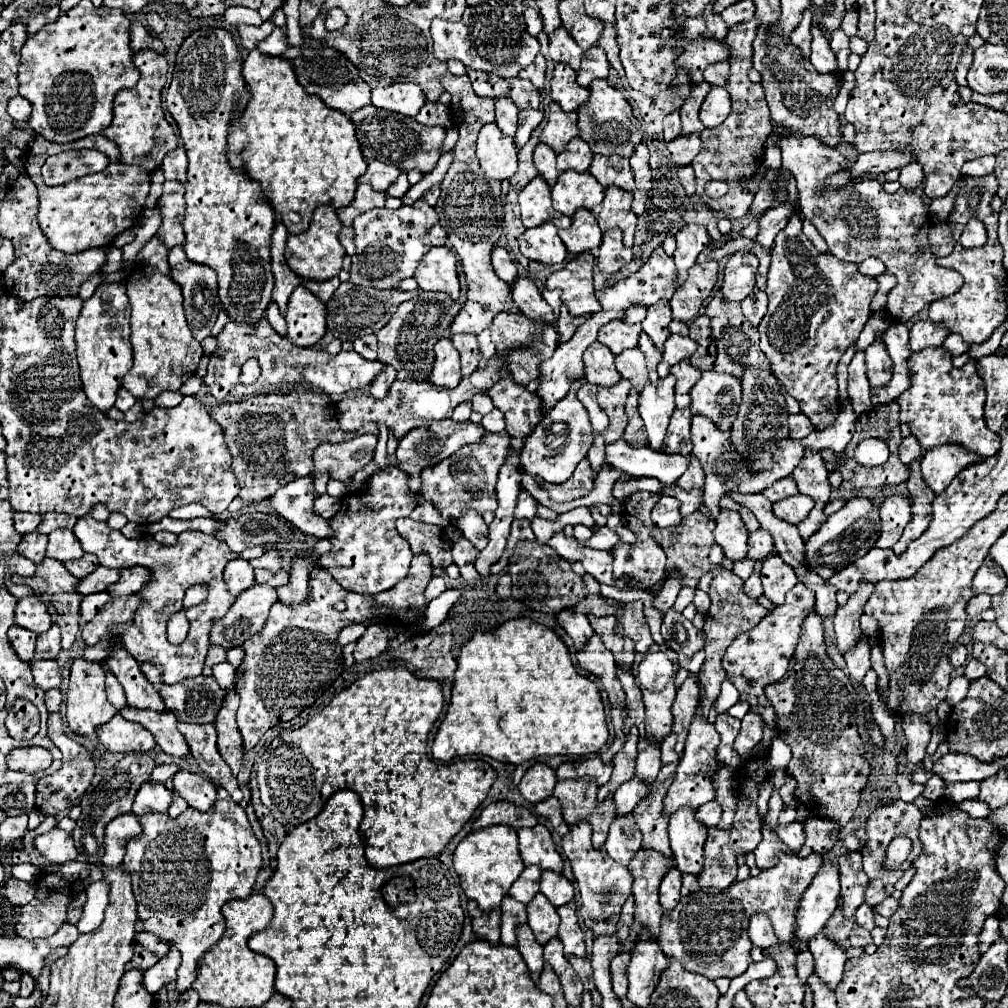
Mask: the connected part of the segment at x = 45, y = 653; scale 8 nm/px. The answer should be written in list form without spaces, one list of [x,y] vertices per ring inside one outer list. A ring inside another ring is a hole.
[[[52,625],[46,633],[38,635],[34,659],[56,659],[58,651],[60,651],[60,629],[58,625]]]

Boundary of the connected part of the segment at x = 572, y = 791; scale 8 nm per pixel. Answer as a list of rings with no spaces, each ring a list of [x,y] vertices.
[[[584,777],[558,781],[554,795],[562,805],[564,821],[568,821],[568,825],[574,825],[578,821],[590,823],[594,829],[592,845],[602,847],[608,835],[608,827],[616,819],[616,807],[612,797],[608,797],[604,803],[598,803],[596,791],[598,791],[596,781]]]

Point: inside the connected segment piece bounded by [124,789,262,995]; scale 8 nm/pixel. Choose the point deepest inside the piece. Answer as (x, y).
(183, 870)

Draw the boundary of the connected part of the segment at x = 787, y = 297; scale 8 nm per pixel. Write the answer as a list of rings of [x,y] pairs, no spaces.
[[[794,211],[792,217],[788,219],[788,225],[776,235],[774,245],[772,245],[772,251],[770,251],[770,257],[772,257],[772,263],[770,263],[768,285],[766,285],[766,295],[768,295],[770,303],[768,303],[768,313],[764,315],[764,321],[760,321],[760,325],[758,325],[760,349],[762,349],[764,355],[768,357],[770,365],[772,365],[772,373],[774,373],[776,379],[782,383],[782,387],[786,389],[786,393],[792,395],[792,397],[800,403],[802,413],[812,421],[814,429],[822,431],[822,429],[826,429],[828,425],[832,425],[832,421],[838,417],[838,411],[836,411],[836,409],[838,409],[838,395],[836,395],[836,389],[838,389],[838,387],[836,387],[836,365],[838,365],[842,353],[844,353],[850,345],[854,345],[854,343],[858,341],[858,335],[862,333],[862,329],[864,329],[864,325],[866,325],[866,321],[868,321],[868,317],[870,317],[870,301],[872,301],[872,297],[874,297],[878,285],[876,285],[876,279],[866,277],[866,275],[860,275],[854,263],[844,263],[844,261],[836,259],[836,257],[830,255],[830,253],[818,253],[816,247],[814,247],[814,245],[808,241],[808,237],[804,237],[804,233],[802,233],[800,211]]]

